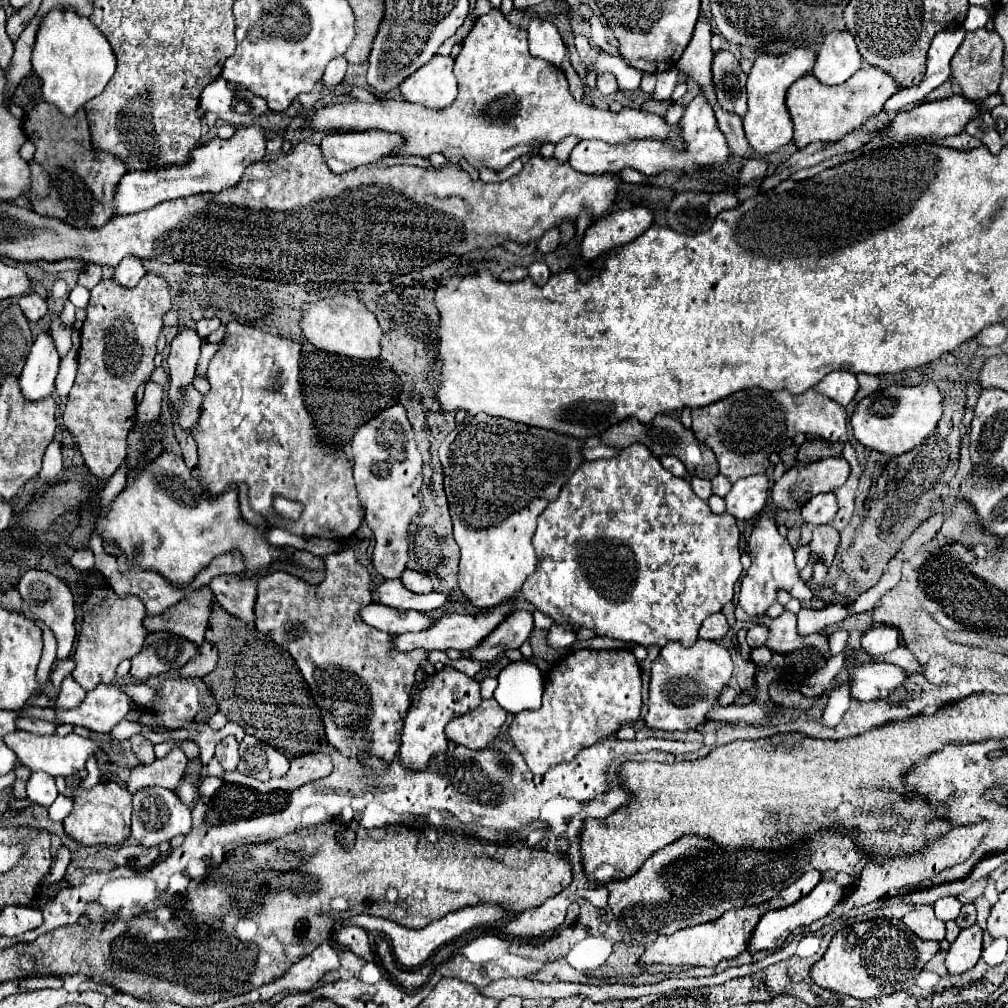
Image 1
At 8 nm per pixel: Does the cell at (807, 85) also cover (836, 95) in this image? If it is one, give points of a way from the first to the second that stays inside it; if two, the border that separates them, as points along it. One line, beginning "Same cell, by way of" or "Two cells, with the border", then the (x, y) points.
Same cell, by way of (816, 87)

